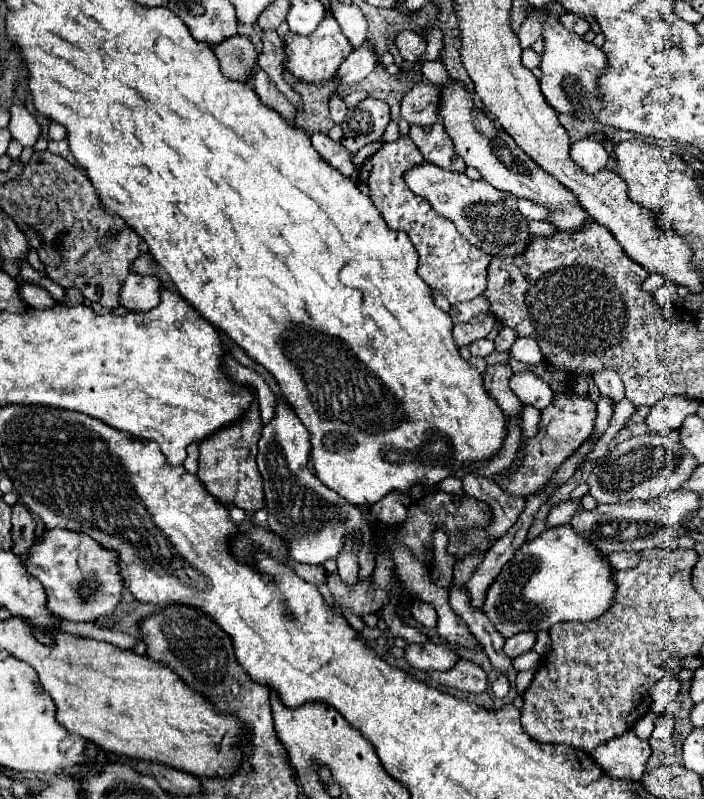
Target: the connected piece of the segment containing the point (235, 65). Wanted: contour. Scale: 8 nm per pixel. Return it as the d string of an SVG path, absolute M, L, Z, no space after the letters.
M234 35L220 45L214 45L214 53L220 59L222 73L234 81L248 83L248 75L252 75L258 65L258 53L248 37Z

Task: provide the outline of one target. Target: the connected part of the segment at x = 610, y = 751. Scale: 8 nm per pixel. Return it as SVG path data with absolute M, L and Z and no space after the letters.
M630 729L596 747L592 751L592 757L610 777L640 781L650 753L652 749L648 741L636 737L636 733Z

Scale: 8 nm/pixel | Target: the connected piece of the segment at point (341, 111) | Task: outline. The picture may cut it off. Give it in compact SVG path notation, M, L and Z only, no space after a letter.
M334 97L330 101L330 115L332 115L334 123L342 123L344 117L346 117L346 111L348 111L348 107L346 107L346 103L340 97Z

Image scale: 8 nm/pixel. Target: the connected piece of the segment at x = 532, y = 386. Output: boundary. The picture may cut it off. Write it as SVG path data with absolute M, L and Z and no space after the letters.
M514 373L514 377L510 379L510 387L522 403L532 405L540 411L546 409L554 397L550 385L532 373Z

